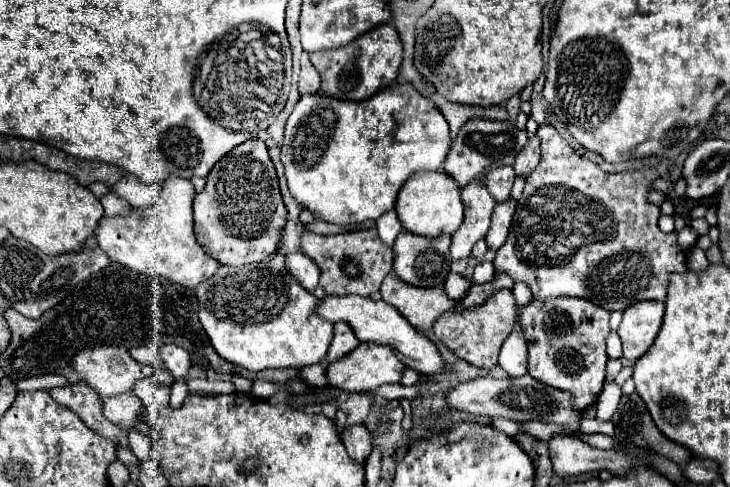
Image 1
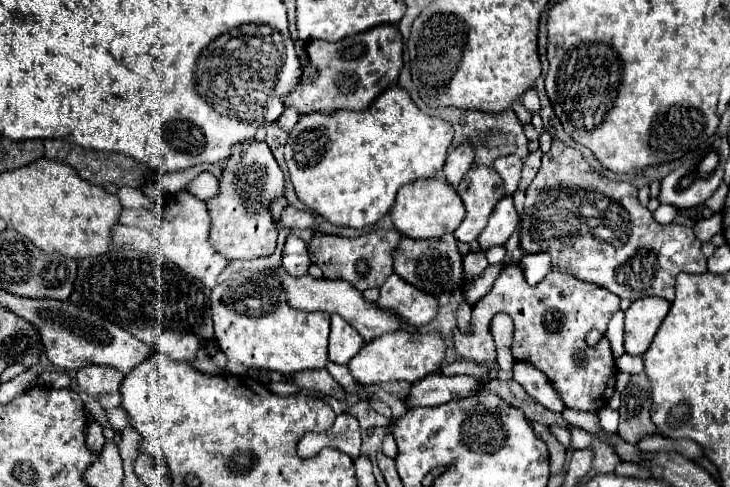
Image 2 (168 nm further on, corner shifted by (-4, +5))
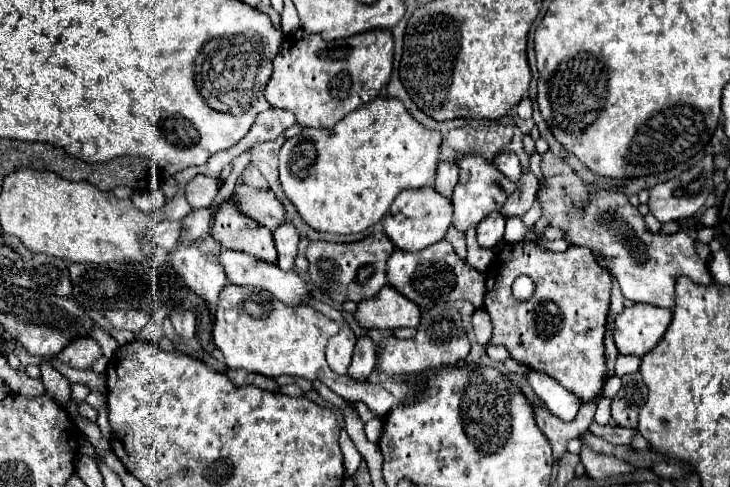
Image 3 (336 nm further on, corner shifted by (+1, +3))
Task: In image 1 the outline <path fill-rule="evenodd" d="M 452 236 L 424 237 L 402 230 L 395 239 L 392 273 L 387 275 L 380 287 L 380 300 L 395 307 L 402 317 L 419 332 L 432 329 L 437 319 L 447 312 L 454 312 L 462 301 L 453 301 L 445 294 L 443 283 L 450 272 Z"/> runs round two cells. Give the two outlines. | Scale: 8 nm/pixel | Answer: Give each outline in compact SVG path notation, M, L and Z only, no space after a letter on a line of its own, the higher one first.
M402 230L392 245L394 256L392 272L396 274L396 277L399 277L400 281L405 281L414 287L443 286L453 261L450 255L451 242L452 236L446 234L431 238Z
M394 272L383 279L380 295L380 300L395 307L402 317L413 325L415 329L418 329L419 332L432 329L437 319L441 318L443 314L447 314L447 312L454 312L462 304L461 300L453 301L453 299L447 297L443 286L431 288L414 287L405 283L405 281L400 281Z

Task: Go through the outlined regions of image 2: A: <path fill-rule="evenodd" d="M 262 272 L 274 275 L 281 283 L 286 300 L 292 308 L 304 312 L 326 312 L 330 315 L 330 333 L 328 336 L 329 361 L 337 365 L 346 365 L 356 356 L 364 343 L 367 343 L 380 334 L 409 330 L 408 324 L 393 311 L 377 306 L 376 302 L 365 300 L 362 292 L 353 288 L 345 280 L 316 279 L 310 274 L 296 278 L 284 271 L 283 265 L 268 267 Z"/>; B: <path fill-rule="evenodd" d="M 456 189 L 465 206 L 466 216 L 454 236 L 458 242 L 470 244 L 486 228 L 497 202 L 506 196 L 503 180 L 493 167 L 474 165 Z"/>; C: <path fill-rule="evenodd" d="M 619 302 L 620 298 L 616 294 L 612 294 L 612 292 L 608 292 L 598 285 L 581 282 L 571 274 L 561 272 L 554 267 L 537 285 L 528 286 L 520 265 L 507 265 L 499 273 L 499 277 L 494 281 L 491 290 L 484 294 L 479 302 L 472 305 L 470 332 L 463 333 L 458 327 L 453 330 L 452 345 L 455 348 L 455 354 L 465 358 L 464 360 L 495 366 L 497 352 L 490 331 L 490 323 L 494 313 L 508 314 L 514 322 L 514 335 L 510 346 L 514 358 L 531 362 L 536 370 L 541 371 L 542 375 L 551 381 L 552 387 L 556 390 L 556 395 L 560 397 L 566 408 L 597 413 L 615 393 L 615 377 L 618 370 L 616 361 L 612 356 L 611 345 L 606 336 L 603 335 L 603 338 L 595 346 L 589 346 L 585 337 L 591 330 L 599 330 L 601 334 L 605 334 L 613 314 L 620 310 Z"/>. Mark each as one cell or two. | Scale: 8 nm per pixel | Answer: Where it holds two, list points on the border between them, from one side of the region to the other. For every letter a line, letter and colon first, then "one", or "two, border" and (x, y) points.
A: two, border (330, 315), (333, 313), (340, 315), (352, 325), (365, 342)
B: one
C: one

